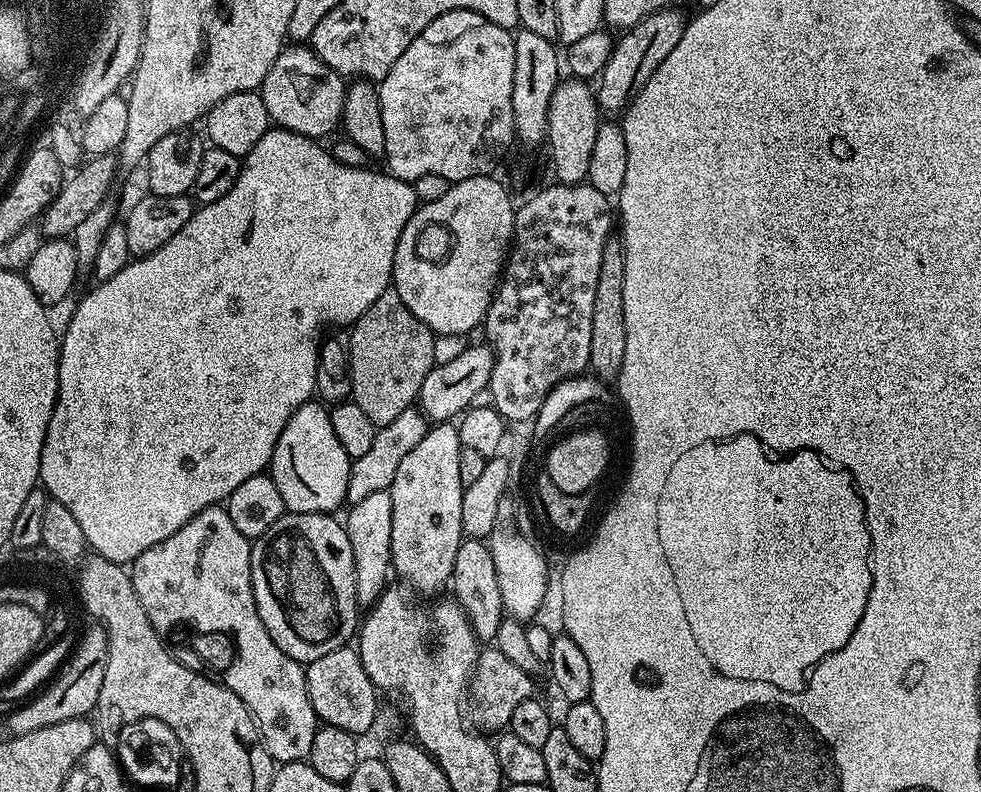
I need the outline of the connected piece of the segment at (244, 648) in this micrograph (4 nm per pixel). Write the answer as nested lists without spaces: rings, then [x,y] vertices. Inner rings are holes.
[[[213,506],[194,514],[194,518],[190,518],[190,522],[186,522],[186,526],[182,526],[182,530],[178,530],[178,534],[170,534],[170,538],[166,538],[166,542],[158,542],[158,546],[150,546],[150,550],[142,550],[142,554],[138,554],[138,558],[130,565],[130,575],[134,590],[138,594],[138,602],[142,602],[142,610],[146,610],[146,618],[150,618],[154,630],[159,636],[165,638],[171,638],[171,636],[176,636],[179,632],[184,631],[188,631],[192,635],[193,650],[206,663],[216,664],[217,670],[220,671],[219,683],[224,684],[234,694],[238,694],[238,698],[242,698],[246,710],[250,710],[256,728],[260,732],[260,738],[264,741],[266,750],[271,754],[273,761],[280,764],[289,764],[295,760],[307,761],[310,746],[314,746],[314,734],[318,727],[318,721],[314,706],[310,706],[310,694],[306,690],[305,665],[290,658],[290,654],[278,650],[274,638],[270,638],[270,634],[266,634],[266,626],[262,626],[262,618],[258,614],[258,606],[254,602],[254,590],[252,589],[252,544],[249,537],[244,536],[242,530],[237,530],[234,522],[230,522],[227,507]]]

